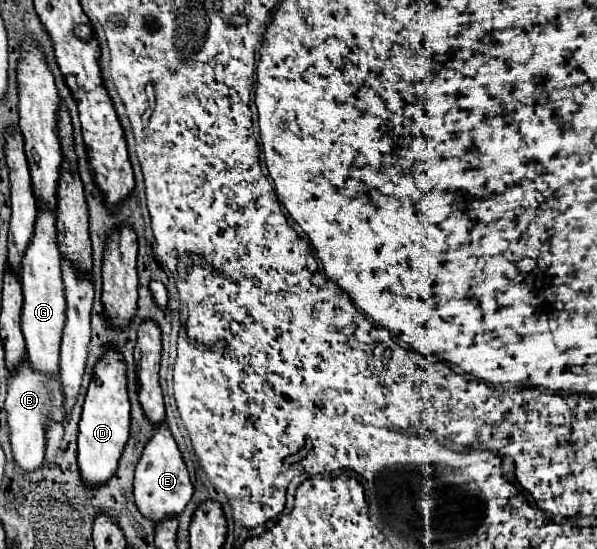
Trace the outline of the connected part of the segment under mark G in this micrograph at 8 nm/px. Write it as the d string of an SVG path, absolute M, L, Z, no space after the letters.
M37 215L33 239L21 259L21 285L23 285L23 315L21 329L27 343L29 361L35 371L45 375L59 373L59 345L65 323L65 291L61 279L61 253L57 247L55 215Z

